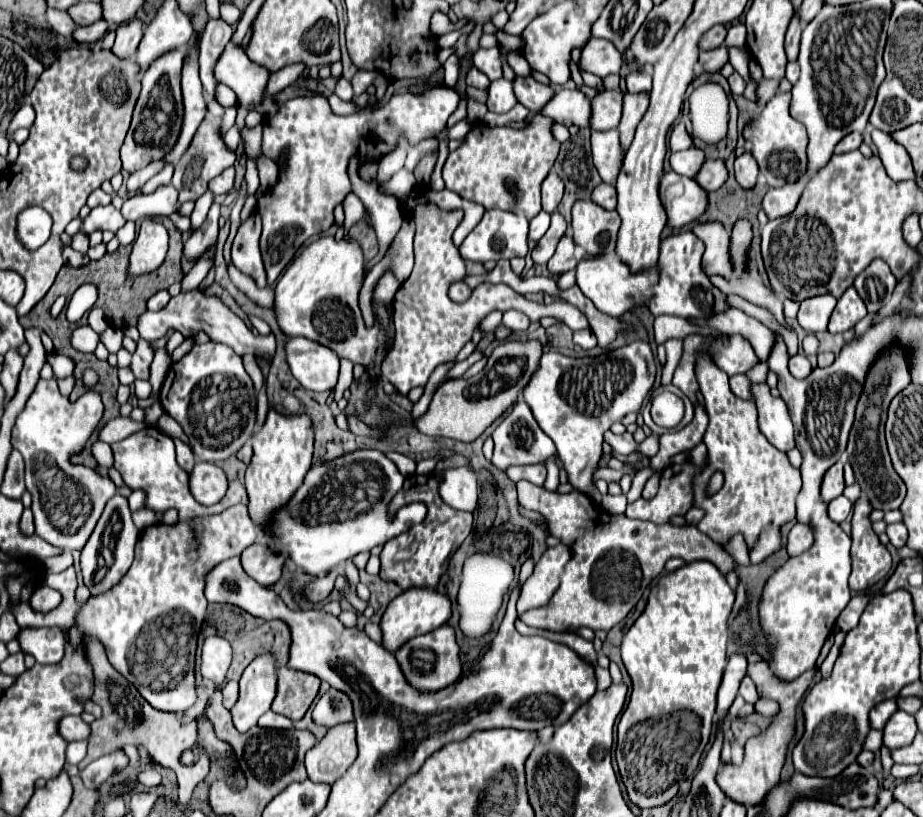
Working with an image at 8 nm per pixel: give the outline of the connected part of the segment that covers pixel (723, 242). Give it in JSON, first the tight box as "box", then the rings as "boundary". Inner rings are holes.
{"box":[693,222,731,278],"boundary":[[[703,222],[695,224],[693,234],[703,240],[705,254],[703,254],[703,270],[707,274],[721,274],[725,278],[731,276],[731,264],[727,260],[727,244],[729,232],[723,228],[721,222]]]}

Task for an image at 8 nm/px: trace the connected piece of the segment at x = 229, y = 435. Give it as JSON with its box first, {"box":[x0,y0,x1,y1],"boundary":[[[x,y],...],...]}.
{"box":[159,344,257,460],"boundary":[[[195,344],[189,354],[171,364],[159,398],[165,412],[175,418],[187,434],[195,460],[227,460],[253,436],[257,422],[255,388],[245,374],[241,356],[237,356],[227,344]]]}

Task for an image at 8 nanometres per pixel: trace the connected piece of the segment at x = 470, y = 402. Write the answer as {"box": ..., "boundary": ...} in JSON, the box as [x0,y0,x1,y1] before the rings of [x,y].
{"box":[415,340,543,442],"boundary":[[[507,340],[491,352],[485,368],[469,380],[449,380],[433,396],[429,410],[415,422],[427,436],[445,436],[461,442],[473,442],[507,408],[519,402],[519,394],[539,368],[543,344],[539,340]]]}

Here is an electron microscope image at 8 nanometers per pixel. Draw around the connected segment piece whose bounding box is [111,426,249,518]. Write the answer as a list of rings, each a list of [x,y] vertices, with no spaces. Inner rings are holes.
[[[147,426],[139,432],[127,436],[125,440],[111,444],[111,450],[113,450],[113,466],[123,476],[123,482],[131,490],[143,490],[147,494],[145,508],[149,508],[153,512],[167,512],[167,510],[175,508],[179,512],[179,518],[195,518],[195,516],[221,514],[223,510],[227,510],[229,506],[235,506],[235,504],[245,504],[245,506],[249,504],[245,486],[239,480],[229,480],[225,498],[221,502],[217,502],[215,506],[195,504],[195,498],[191,496],[191,492],[187,488],[187,472],[175,462],[173,440],[167,434],[161,434],[153,426]]]

